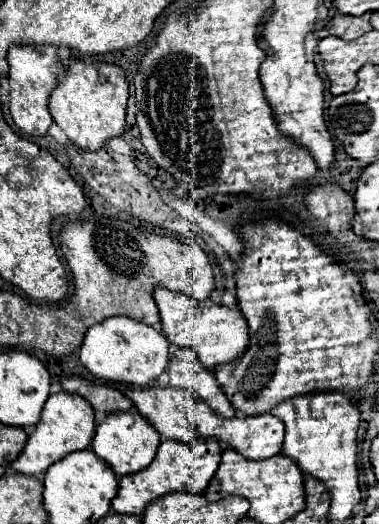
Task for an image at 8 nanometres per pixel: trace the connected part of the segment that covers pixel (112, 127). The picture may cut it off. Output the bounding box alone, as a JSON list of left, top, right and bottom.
[50,57,128,151]

